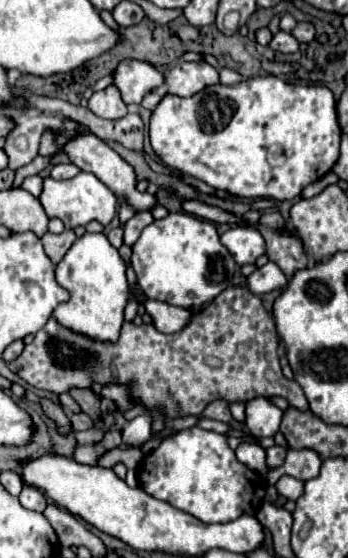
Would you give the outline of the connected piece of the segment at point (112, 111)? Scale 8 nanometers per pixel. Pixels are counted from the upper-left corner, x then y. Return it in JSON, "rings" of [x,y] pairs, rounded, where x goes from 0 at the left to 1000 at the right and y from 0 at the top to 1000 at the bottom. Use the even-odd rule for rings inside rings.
{"rings":[[[319,151],[290,165],[273,165],[256,179],[256,197],[302,215],[336,215],[365,204],[365,186],[353,183],[342,161]]]}

